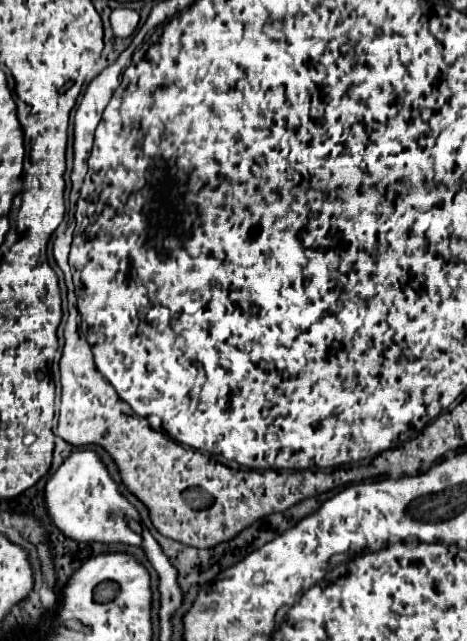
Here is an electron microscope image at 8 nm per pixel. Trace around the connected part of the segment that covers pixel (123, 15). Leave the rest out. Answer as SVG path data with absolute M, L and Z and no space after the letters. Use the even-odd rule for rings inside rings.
M115 9L111 13L111 29L117 37L131 37L139 23L139 13L133 9Z

